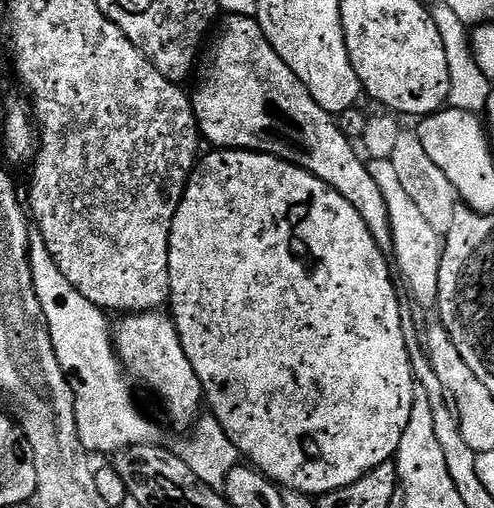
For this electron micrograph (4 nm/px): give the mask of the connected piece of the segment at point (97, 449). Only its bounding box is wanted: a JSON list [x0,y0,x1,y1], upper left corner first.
[30,237,162,455]

